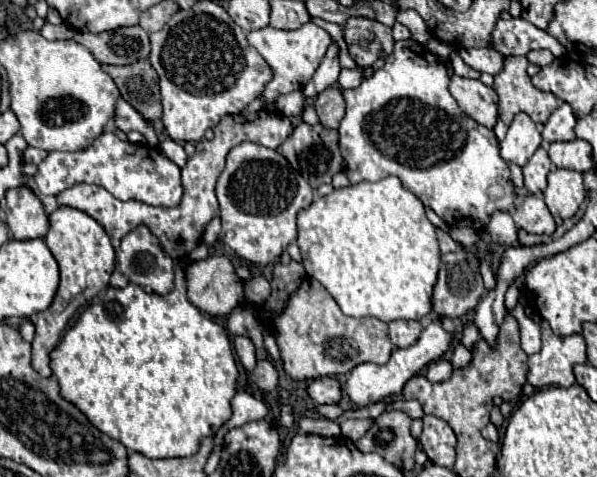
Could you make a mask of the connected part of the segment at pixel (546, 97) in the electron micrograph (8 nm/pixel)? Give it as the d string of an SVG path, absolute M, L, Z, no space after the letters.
M508 56L504 60L504 70L494 76L494 90L498 94L498 112L500 112L500 120L506 126L510 126L512 118L518 112L528 114L536 124L544 124L550 118L550 114L563 104L552 92L542 92L542 90L534 88L532 82L530 82L530 76L526 72L526 68L528 68L526 56Z

